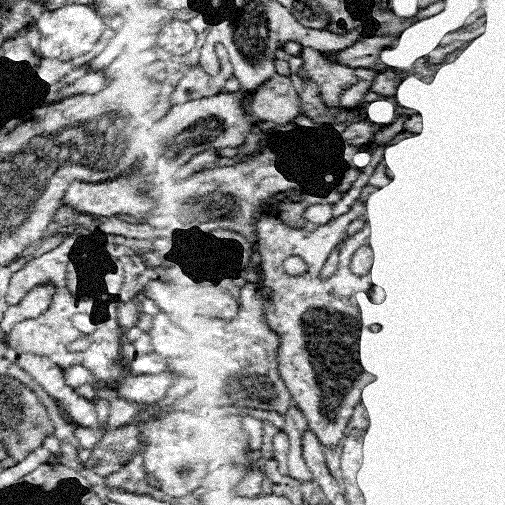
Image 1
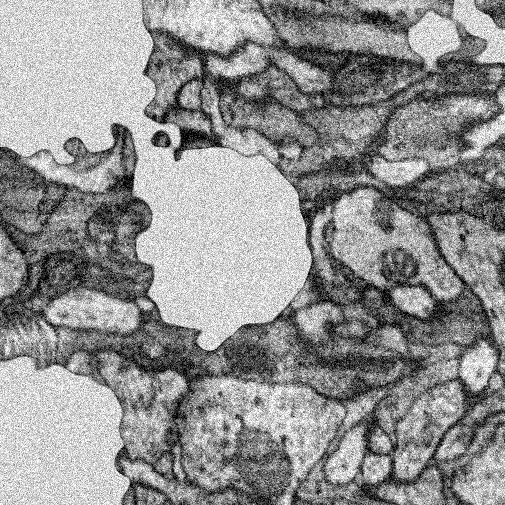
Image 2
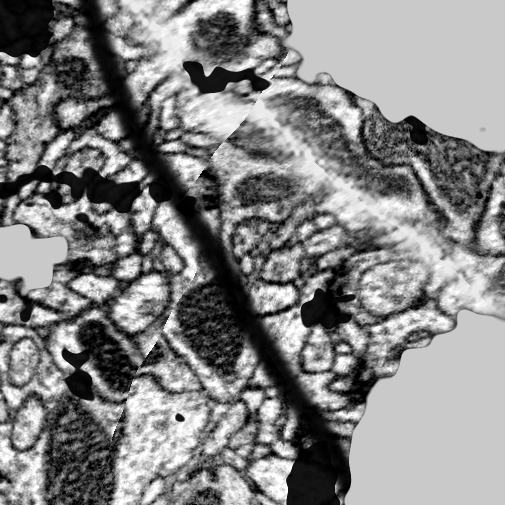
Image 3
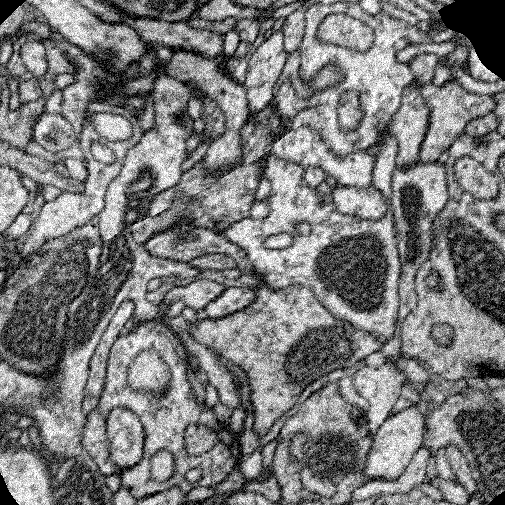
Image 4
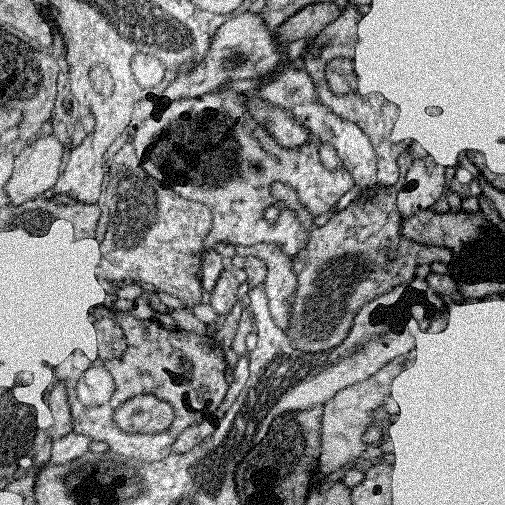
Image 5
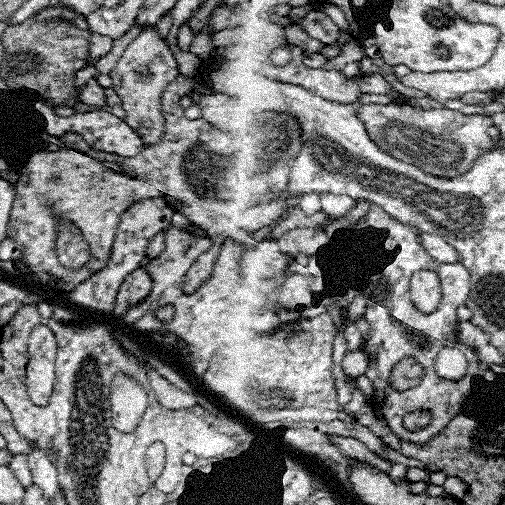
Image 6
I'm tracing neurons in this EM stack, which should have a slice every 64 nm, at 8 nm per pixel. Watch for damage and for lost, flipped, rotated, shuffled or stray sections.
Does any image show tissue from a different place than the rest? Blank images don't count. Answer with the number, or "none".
2

